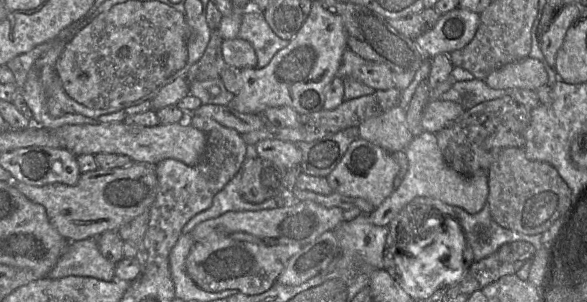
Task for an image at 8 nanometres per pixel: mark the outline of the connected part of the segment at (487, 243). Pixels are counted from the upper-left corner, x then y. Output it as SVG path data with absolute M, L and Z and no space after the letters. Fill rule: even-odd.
M416 197L409 204L430 206L455 219L460 224L466 241L473 251L474 262L490 256L502 245L510 242L529 242L536 250L548 246L541 242L541 234L526 235L501 227L491 217L487 204L476 214L469 214L460 207L446 204L432 197Z

